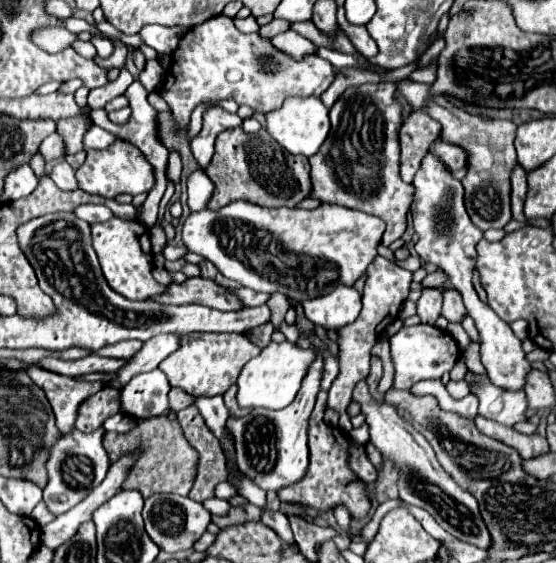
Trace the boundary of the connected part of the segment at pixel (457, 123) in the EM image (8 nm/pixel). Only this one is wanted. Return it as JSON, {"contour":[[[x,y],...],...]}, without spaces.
{"contour":[[[412,80],[398,82],[398,92],[406,98],[406,102],[412,106],[412,110],[426,108],[432,118],[436,118],[442,124],[440,140],[458,144],[468,154],[468,172],[462,178],[464,186],[464,206],[474,222],[482,232],[490,228],[504,228],[504,224],[512,218],[510,216],[510,174],[516,166],[516,152],[514,152],[514,136],[516,136],[516,124],[510,120],[482,120],[476,114],[470,114],[468,110],[448,102],[446,98],[434,96],[428,98],[428,84],[418,84]]]}

